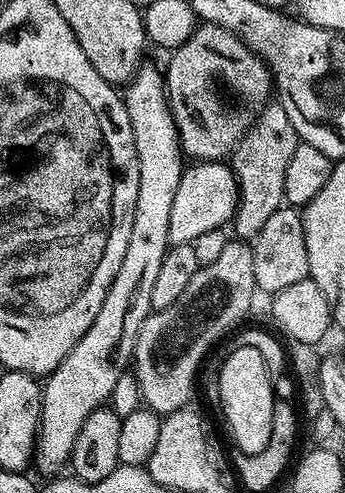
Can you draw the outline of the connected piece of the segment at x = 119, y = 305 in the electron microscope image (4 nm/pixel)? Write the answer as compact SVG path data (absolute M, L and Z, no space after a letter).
M140 65L121 94L133 124L133 140L139 165L133 232L129 232L129 248L125 248L125 260L121 260L121 268L117 268L117 276L113 284L109 284L105 304L101 304L97 320L89 324L89 332L77 340L69 356L65 356L65 360L61 360L59 367L52 374L46 375L42 383L43 403L33 462L36 467L39 465L40 472L46 476L54 475L58 466L68 465L73 440L77 440L81 424L85 424L88 416L110 399L118 377L128 369L135 353L135 341L141 324L152 313L149 299L153 293L153 283L157 281L161 260L165 260L171 244L169 212L185 169L185 155L167 103L164 71L160 67L158 70L155 66L147 65Z

